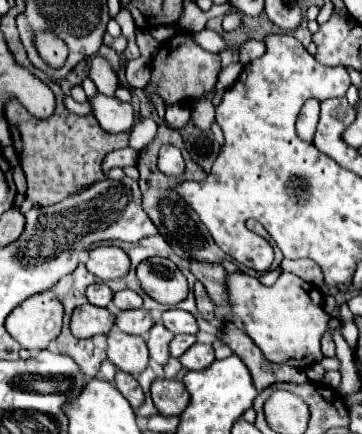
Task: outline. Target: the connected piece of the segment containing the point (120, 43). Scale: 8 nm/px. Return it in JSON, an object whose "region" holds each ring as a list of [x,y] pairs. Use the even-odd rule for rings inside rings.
{"region":[[[108,32],[104,34],[103,43],[111,47],[118,54],[123,53],[127,46],[127,40],[123,35],[113,38]]]}

